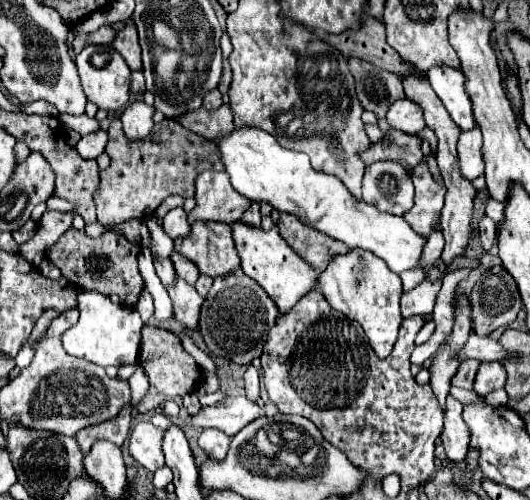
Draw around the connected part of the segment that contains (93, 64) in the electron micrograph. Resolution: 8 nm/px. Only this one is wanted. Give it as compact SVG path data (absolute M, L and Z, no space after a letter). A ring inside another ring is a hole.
M86 45L76 55L76 67L78 67L82 87L84 87L88 101L92 101L100 109L108 109L108 111L116 111L128 103L128 99L130 99L130 67L122 59L122 55L118 55L118 51L114 51L114 47Z

